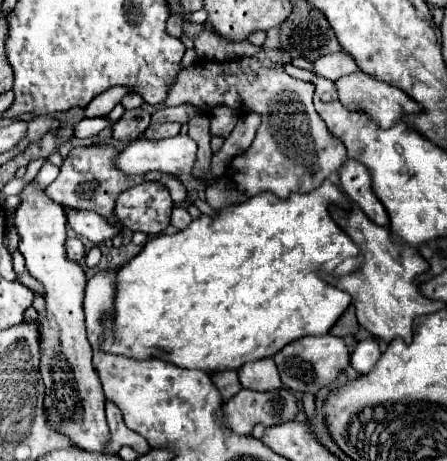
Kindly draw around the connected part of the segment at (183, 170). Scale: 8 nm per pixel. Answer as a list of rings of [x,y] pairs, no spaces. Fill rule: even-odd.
[[[176,135],[170,139],[150,141],[136,139],[114,159],[114,165],[124,175],[144,175],[148,171],[160,171],[170,175],[192,173],[196,161],[196,141],[190,135]]]

